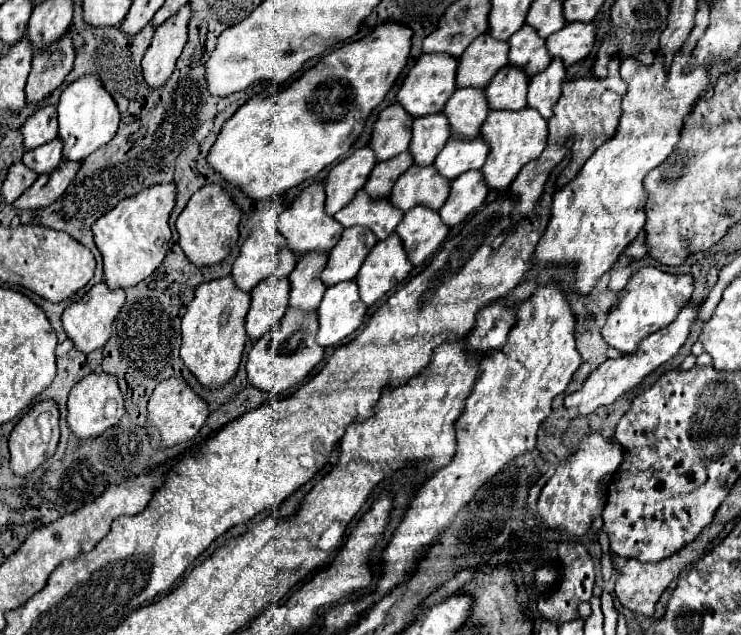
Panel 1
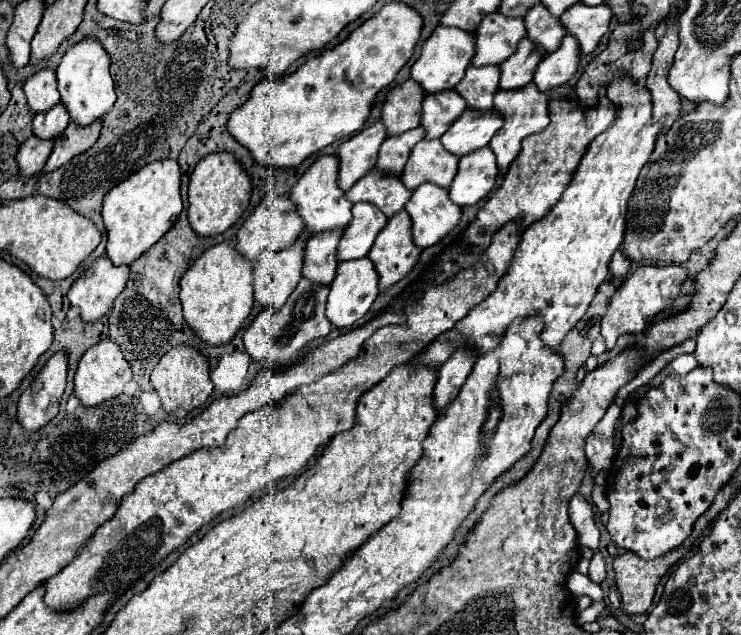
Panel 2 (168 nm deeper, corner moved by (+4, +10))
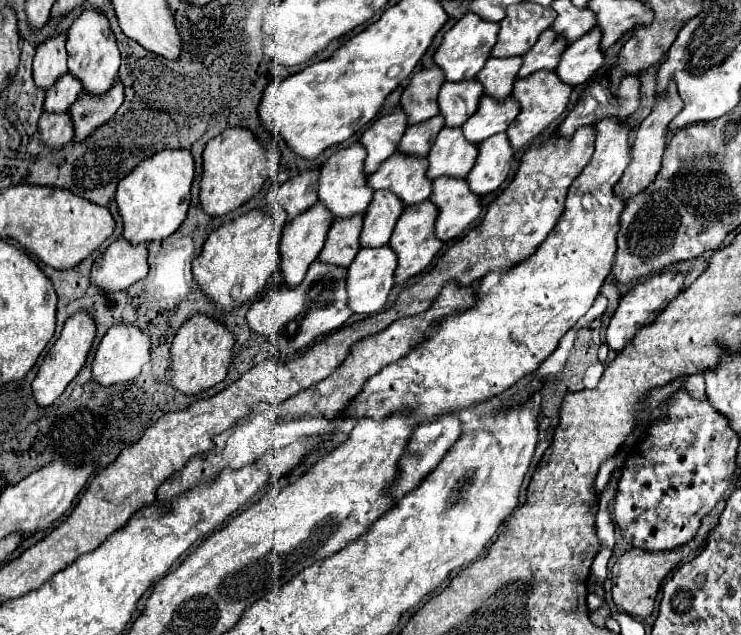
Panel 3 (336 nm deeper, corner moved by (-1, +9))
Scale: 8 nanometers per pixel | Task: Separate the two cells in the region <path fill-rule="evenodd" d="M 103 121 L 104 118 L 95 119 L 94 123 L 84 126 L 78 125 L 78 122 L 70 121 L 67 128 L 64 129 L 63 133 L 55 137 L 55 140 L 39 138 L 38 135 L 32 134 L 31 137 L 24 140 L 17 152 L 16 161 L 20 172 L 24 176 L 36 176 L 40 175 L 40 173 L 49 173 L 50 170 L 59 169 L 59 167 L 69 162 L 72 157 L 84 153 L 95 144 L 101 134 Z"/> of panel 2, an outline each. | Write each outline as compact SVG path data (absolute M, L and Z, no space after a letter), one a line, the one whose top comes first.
M104 118L95 119L89 125L78 125L78 122L70 121L63 133L60 133L54 140L52 153L47 158L41 173L49 173L50 170L57 170L95 144L101 134Z
M32 134L26 138L20 145L16 161L20 172L24 176L40 175L47 162L47 158L52 153L54 139L39 138L38 135Z

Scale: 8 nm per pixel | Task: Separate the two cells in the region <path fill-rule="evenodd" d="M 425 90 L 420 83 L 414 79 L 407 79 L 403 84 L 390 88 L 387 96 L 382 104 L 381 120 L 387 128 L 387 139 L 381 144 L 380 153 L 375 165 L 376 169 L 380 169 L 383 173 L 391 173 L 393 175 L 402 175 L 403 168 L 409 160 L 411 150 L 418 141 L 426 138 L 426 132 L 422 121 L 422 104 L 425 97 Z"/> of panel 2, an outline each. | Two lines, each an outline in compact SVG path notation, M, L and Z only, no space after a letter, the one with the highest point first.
M414 79L390 88L382 104L381 120L387 128L387 135L403 134L421 126L422 104L425 90Z
M423 126L415 127L403 134L387 136L381 144L375 168L382 170L383 173L402 175L411 150L423 138L426 138Z

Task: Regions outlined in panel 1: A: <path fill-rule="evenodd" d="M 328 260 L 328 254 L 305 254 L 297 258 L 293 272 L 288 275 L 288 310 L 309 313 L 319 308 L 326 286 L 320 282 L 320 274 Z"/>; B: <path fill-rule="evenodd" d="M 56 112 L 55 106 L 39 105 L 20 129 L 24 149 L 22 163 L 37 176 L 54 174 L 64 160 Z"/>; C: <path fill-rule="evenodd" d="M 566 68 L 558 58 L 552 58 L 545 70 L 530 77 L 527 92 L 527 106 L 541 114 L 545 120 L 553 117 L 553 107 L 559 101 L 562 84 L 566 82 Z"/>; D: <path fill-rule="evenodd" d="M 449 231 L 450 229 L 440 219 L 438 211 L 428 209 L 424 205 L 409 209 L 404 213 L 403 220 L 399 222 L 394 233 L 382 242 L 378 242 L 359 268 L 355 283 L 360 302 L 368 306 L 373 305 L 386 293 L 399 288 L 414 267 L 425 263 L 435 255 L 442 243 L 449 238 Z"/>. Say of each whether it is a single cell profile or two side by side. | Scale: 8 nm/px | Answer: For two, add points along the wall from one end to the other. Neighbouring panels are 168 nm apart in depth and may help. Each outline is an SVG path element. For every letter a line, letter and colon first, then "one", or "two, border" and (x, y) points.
A: one
B: two, border (57, 138), (40, 146), (24, 152)
C: one
D: two, border (394, 231), (400, 239), (404, 253), (414, 266)

